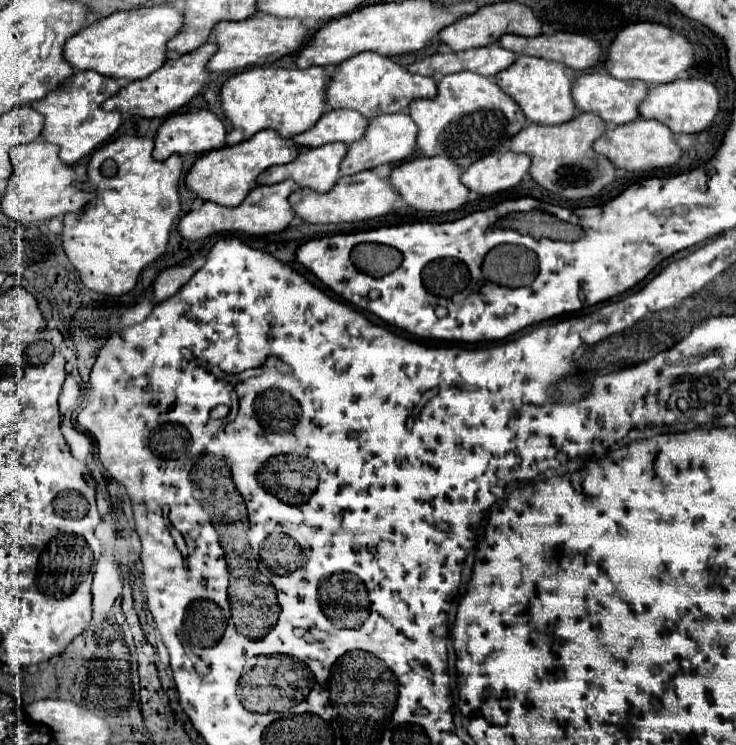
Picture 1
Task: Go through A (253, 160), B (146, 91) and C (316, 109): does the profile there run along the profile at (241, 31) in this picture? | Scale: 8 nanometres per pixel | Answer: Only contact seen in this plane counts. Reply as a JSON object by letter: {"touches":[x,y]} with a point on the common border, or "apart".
{"A":"apart","B":{"touches":[211,56]},"C":{"touches":[243,69]}}

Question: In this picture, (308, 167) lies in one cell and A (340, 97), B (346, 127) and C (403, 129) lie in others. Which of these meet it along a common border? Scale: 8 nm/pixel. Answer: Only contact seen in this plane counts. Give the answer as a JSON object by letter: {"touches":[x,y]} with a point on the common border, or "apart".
{"A":"apart","B":{"touches":[324,144]},"C":{"touches":[341,161]}}

